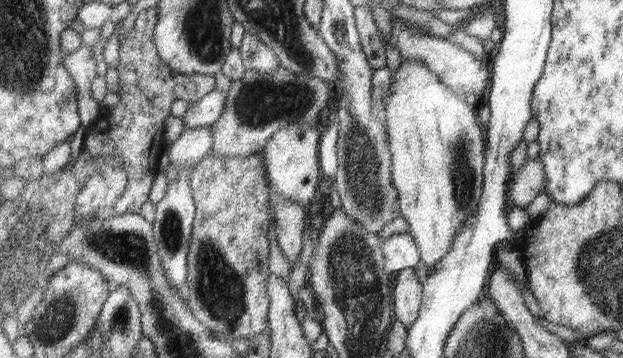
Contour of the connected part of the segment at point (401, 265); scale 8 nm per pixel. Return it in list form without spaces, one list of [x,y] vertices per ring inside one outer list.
[[[398,233],[383,240],[385,270],[395,276],[397,273],[416,268],[421,262],[419,245],[415,238],[407,233]]]

